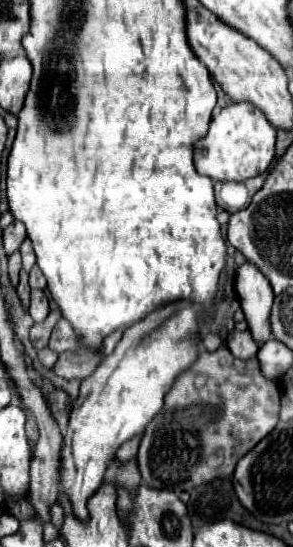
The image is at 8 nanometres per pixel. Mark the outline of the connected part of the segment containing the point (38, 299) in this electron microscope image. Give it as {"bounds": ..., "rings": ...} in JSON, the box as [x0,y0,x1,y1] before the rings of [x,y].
{"bounds":[30,290,50,322],"rings":[[[34,290],[32,300],[30,300],[30,316],[32,316],[32,320],[34,322],[44,322],[48,312],[50,312],[48,296],[42,290]]]}

